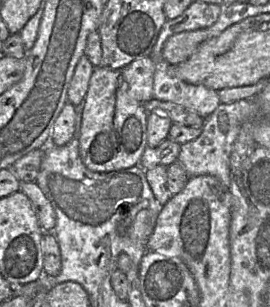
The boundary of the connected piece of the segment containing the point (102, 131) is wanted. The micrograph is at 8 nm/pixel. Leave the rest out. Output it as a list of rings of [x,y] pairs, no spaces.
[[[95,67],[82,102],[79,154],[93,172],[107,173],[137,166],[147,147],[147,117],[143,103],[129,95],[122,69]]]

